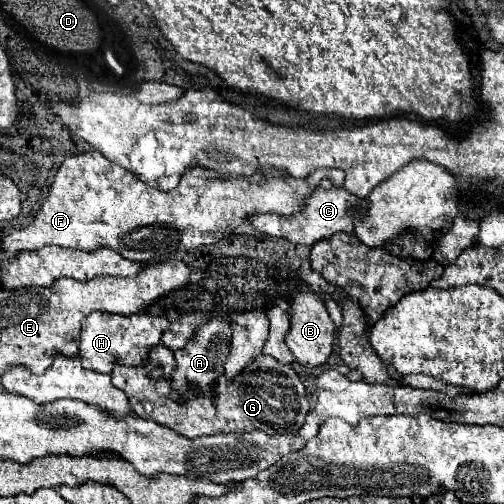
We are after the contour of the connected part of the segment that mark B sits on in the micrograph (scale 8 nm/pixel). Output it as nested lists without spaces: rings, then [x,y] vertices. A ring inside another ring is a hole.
[[[300,288],[300,292],[296,294],[296,302],[290,302],[290,310],[292,310],[292,320],[286,336],[286,346],[290,348],[294,358],[306,368],[318,368],[326,364],[328,356],[334,350],[338,330],[332,324],[324,302],[310,288]]]

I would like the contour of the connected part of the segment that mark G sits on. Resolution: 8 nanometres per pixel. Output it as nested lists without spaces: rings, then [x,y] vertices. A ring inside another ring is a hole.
[[[158,344],[152,348],[148,364],[140,368],[132,366],[114,366],[112,372],[112,384],[126,392],[132,410],[140,418],[150,418],[162,426],[168,426],[176,430],[178,434],[186,438],[200,438],[210,434],[242,434],[252,430],[262,430],[270,436],[282,436],[288,432],[298,432],[298,428],[304,424],[304,418],[308,414],[308,398],[304,392],[302,378],[298,374],[284,376],[278,372],[242,372],[234,380],[228,380],[224,374],[218,378],[218,384],[214,386],[212,398],[188,398],[188,402],[174,402],[170,398],[170,372],[174,370],[174,356],[172,350],[164,344]],[[154,368],[162,368],[164,380],[152,380],[148,372]]]

